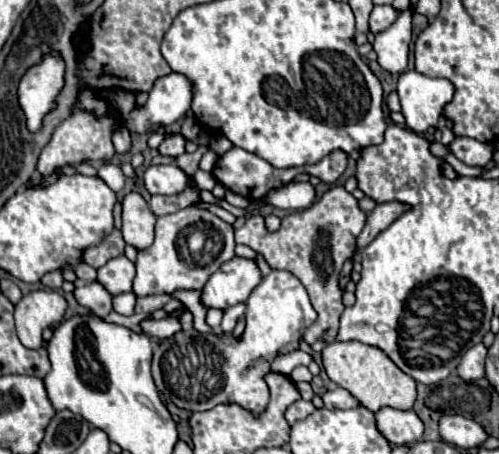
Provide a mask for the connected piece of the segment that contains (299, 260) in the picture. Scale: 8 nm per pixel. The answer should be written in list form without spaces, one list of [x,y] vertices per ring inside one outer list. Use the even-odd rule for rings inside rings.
[[[333,186],[321,200],[313,202],[311,208],[293,212],[283,218],[283,224],[277,232],[269,232],[265,228],[265,220],[261,214],[251,214],[241,228],[235,228],[235,242],[253,248],[255,252],[263,254],[271,268],[287,270],[299,278],[305,290],[311,296],[311,304],[317,310],[319,318],[305,330],[303,340],[313,344],[317,340],[333,342],[339,330],[339,318],[345,310],[343,306],[343,288],[339,286],[341,266],[347,256],[357,252],[355,238],[363,230],[365,212],[359,210],[357,200],[341,186]],[[277,260],[277,266],[273,266]]]

